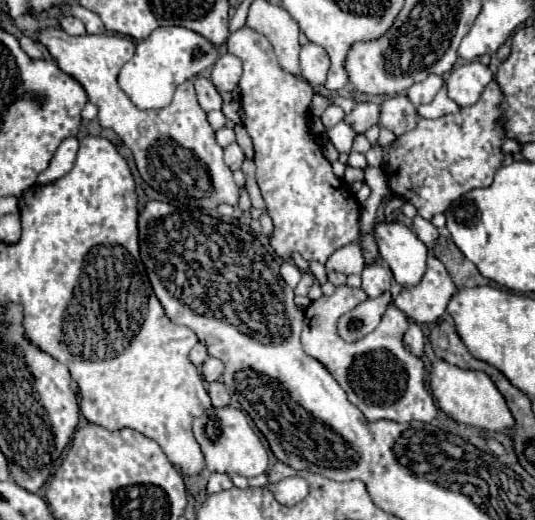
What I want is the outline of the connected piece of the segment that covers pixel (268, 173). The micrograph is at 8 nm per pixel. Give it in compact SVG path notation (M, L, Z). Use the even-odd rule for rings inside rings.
M249 27L229 35L227 51L243 61L243 77L239 81L241 107L245 113L243 125L255 147L257 183L275 225L273 237L269 239L275 253L283 259L291 259L291 253L297 251L307 261L325 263L339 247L359 243L365 261L373 263L377 243L373 235L361 235L359 231L359 203L345 181L335 177L321 145L311 135L309 105L315 95L313 87L305 79L285 73L267 37Z

